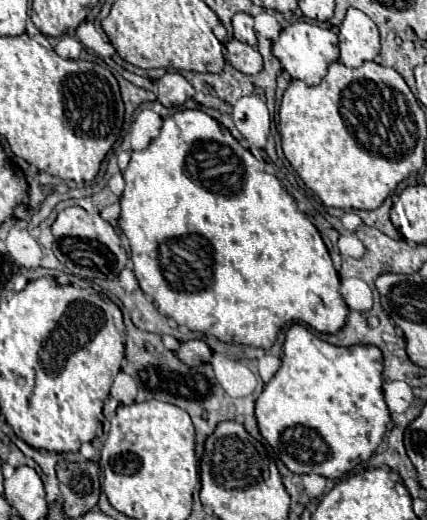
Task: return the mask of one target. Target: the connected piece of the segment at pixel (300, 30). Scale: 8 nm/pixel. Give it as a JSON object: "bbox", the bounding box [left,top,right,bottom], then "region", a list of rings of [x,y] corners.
{"bbox":[272,21,340,85],"region":[[[296,21],[286,25],[280,33],[280,39],[272,43],[272,53],[282,63],[284,71],[290,73],[292,79],[300,79],[306,85],[318,85],[326,75],[328,65],[338,61],[340,55],[336,33],[308,21]]]}

